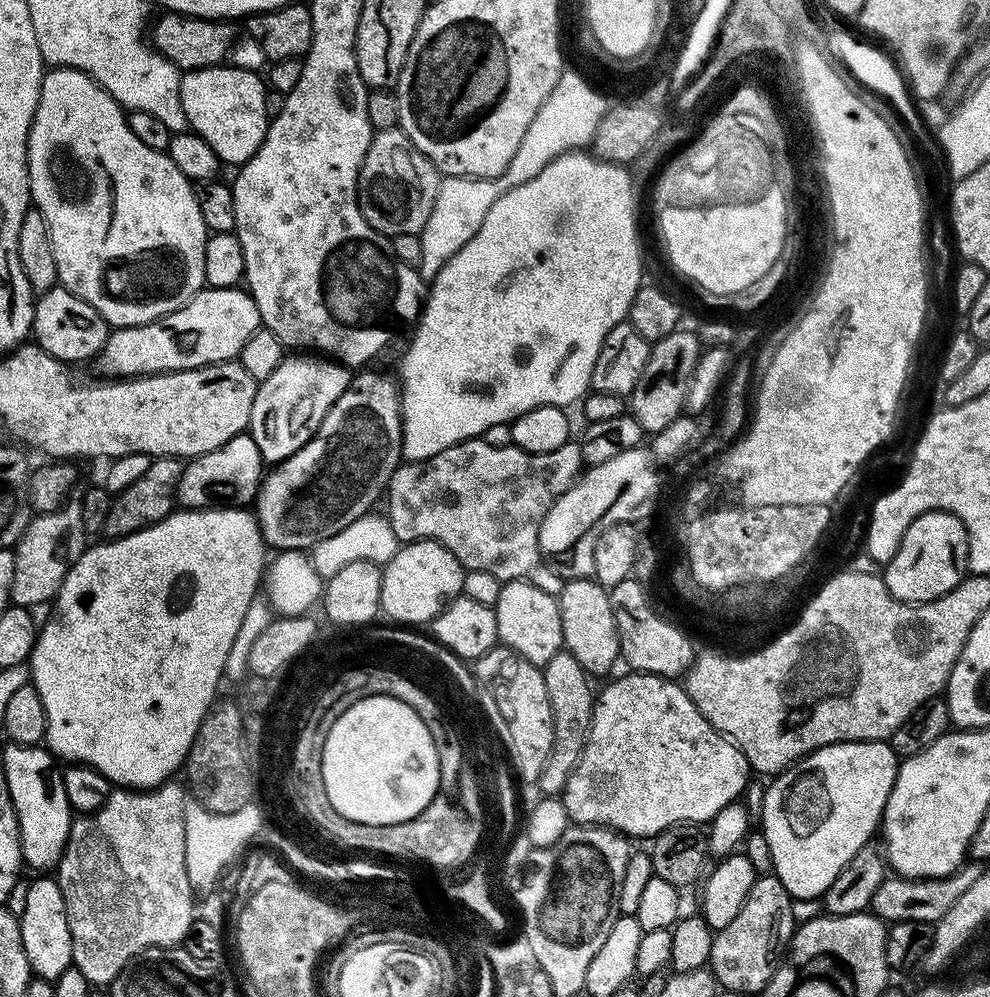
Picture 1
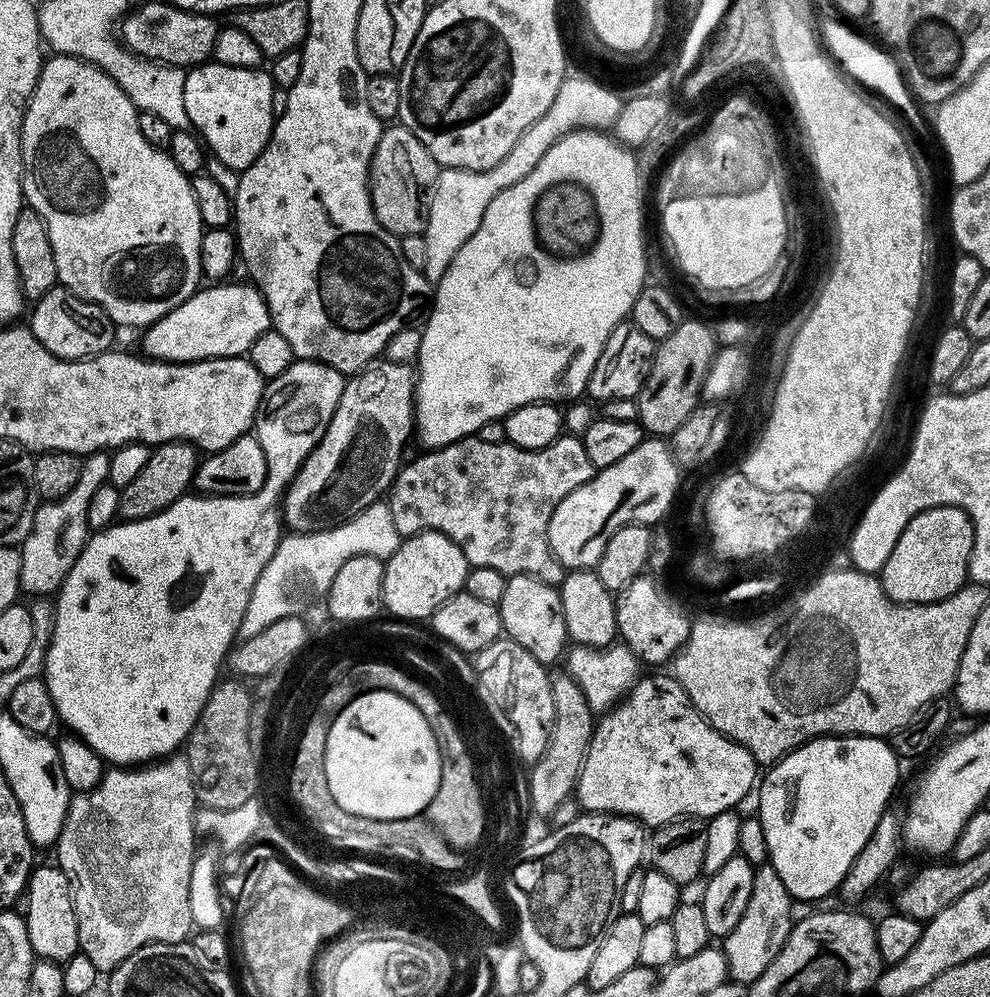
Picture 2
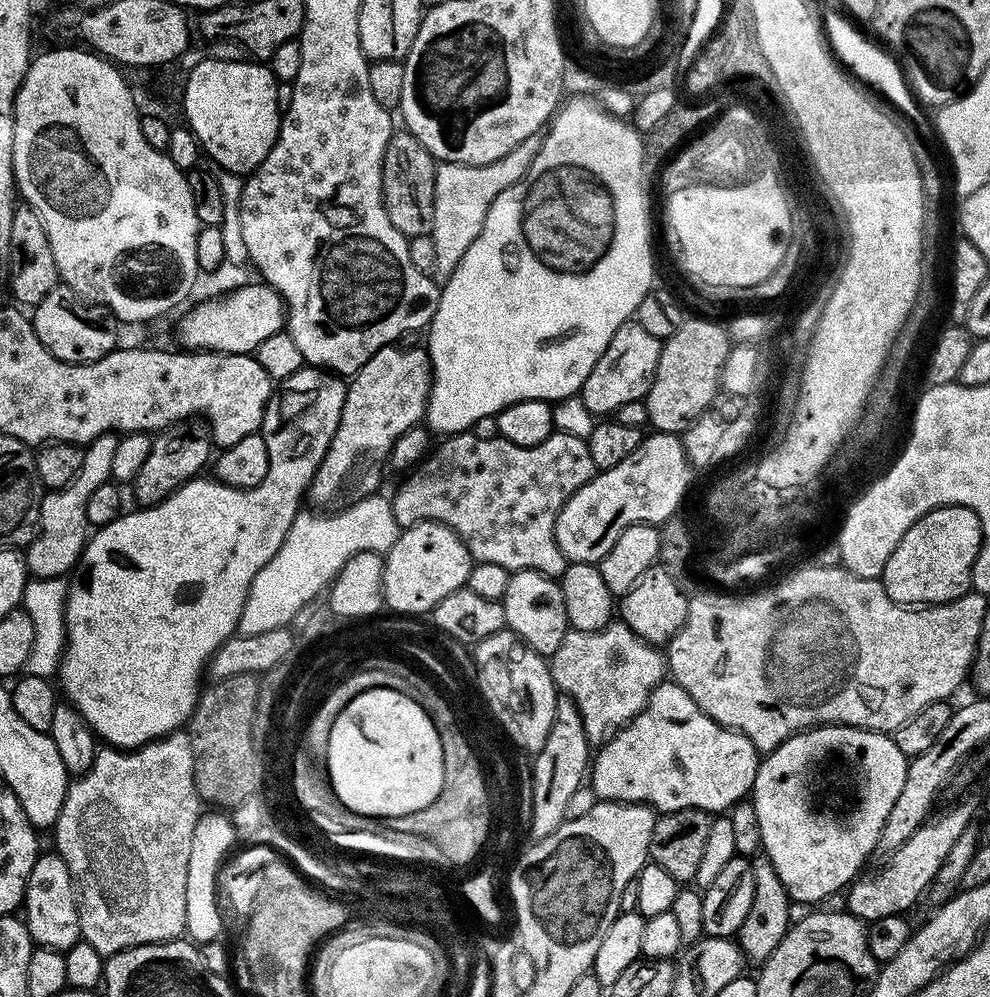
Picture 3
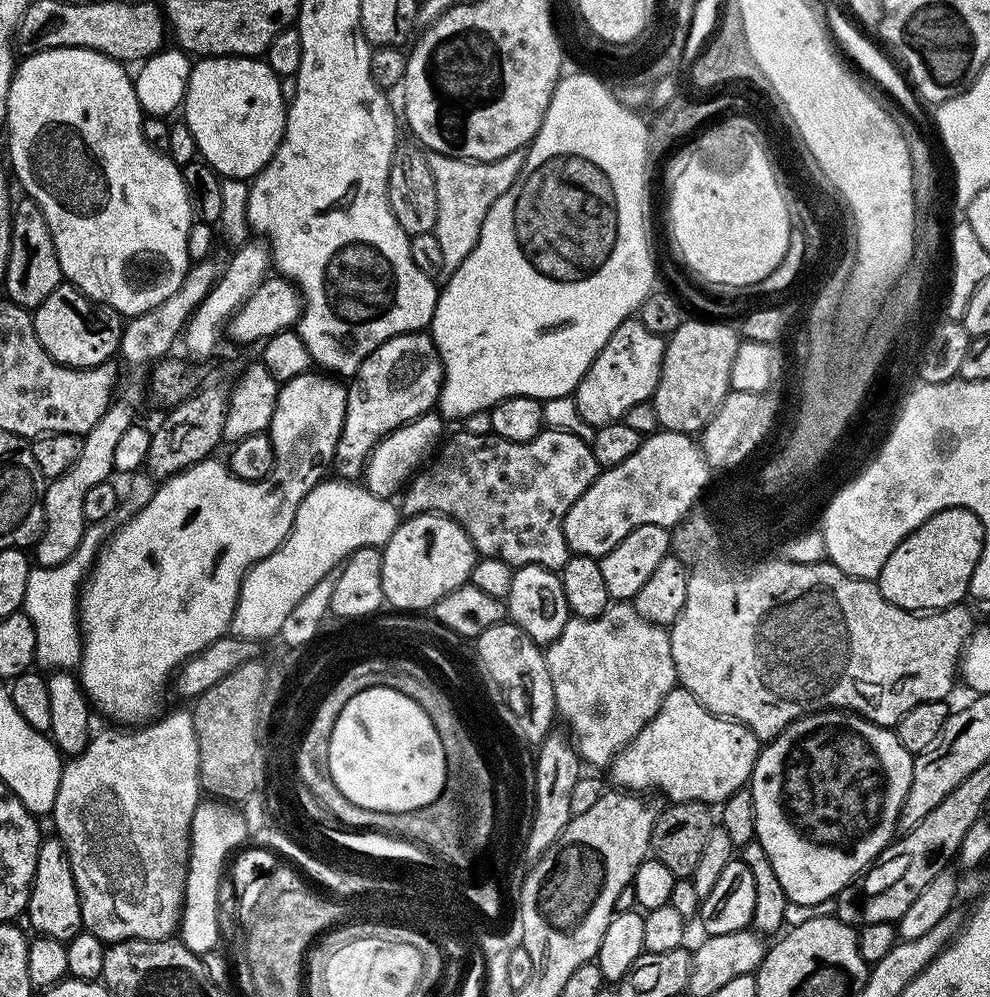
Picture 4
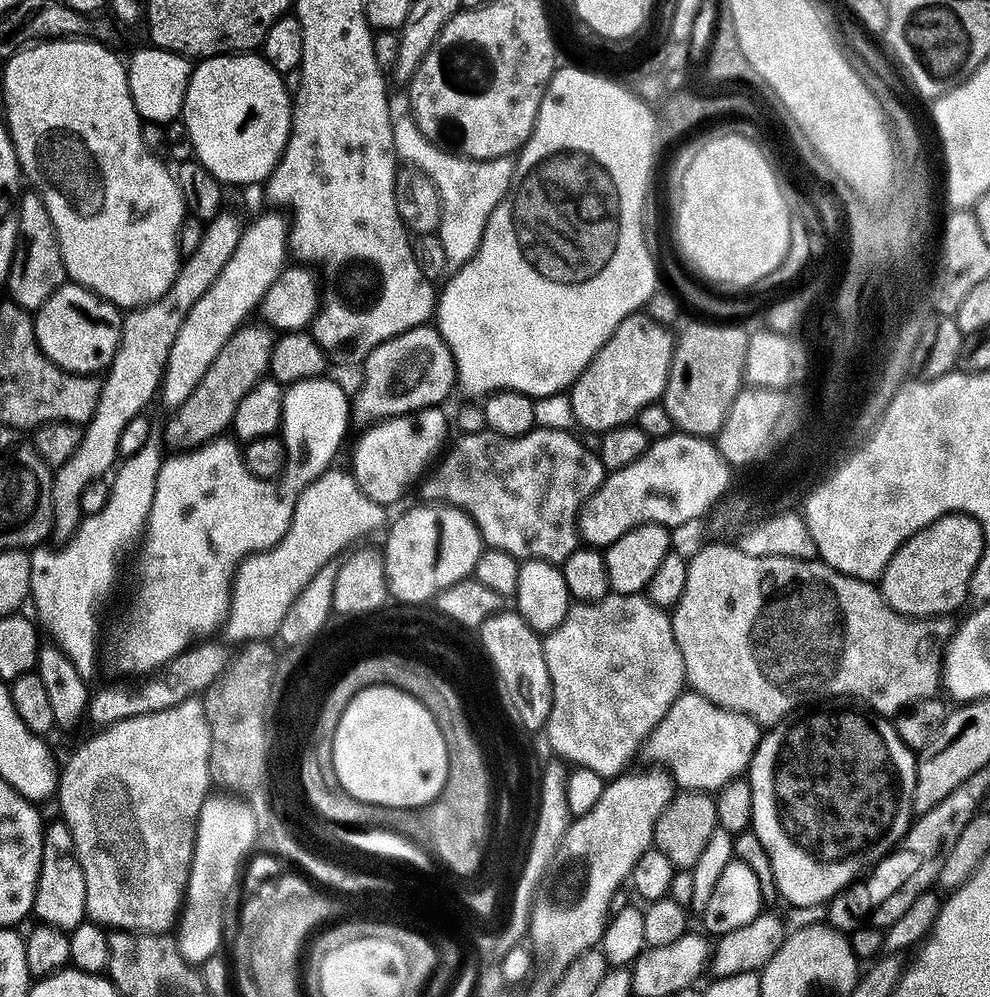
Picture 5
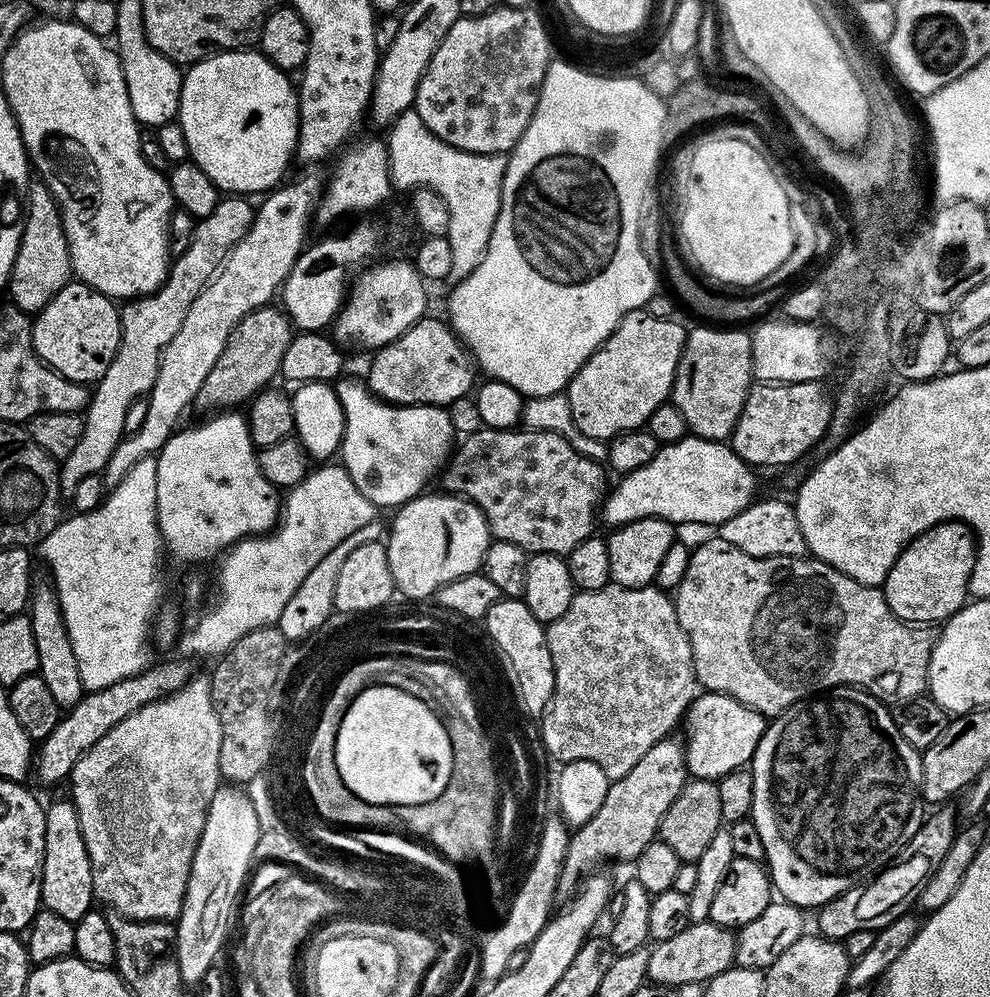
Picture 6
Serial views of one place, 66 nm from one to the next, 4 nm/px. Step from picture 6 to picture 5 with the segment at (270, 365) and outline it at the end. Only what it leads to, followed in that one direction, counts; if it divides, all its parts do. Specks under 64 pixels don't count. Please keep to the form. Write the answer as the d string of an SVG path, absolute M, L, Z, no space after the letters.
M245 322L240 329L218 350L218 358L202 374L202 382L194 386L194 394L182 402L169 416L168 425L164 428L165 449L177 452L191 452L194 448L200 448L203 444L209 444L212 440L223 437L232 427L232 419L238 410L238 402L254 390L259 380L268 376L270 366L270 354L274 350L274 342L277 333L263 322Z

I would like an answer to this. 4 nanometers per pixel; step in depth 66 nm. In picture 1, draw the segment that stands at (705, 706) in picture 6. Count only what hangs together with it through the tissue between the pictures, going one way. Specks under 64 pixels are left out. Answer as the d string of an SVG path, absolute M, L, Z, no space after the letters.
M628 670L625 673L625 676L610 681L601 692L599 689L595 693L596 704L592 708L588 741L582 750L582 758L570 774L562 793L569 821L573 825L600 824L604 828L612 828L615 832L622 832L629 838L635 838L635 836L655 838L660 832L664 832L668 828L674 828L677 824L707 825L716 817L718 810L722 810L722 806L735 804L741 799L740 795L743 794L744 787L748 784L748 776L750 777L747 758L742 754L742 750L738 750L738 746L732 743L724 733L714 730L714 726L710 726L710 722L706 722L706 718L702 718L698 706L694 706L694 702L685 692L683 683L666 676L655 676L649 672Z

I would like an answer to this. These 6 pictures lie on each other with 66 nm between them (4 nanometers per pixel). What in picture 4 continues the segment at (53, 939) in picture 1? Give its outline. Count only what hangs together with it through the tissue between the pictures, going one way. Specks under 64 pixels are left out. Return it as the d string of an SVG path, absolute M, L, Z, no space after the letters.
M44 838L40 842L38 866L34 866L34 882L30 890L26 917L28 916L28 924L33 928L33 933L67 942L82 930L82 910L64 843L59 838L51 839Z

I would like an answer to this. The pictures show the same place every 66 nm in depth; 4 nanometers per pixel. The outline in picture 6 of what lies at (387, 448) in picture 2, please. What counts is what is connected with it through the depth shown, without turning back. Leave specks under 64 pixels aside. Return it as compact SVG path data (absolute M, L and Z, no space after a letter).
M419 320L394 342L375 349L373 356L376 357L366 377L372 395L385 400L387 404L447 406L473 391L478 377L477 365L460 337L441 320Z

